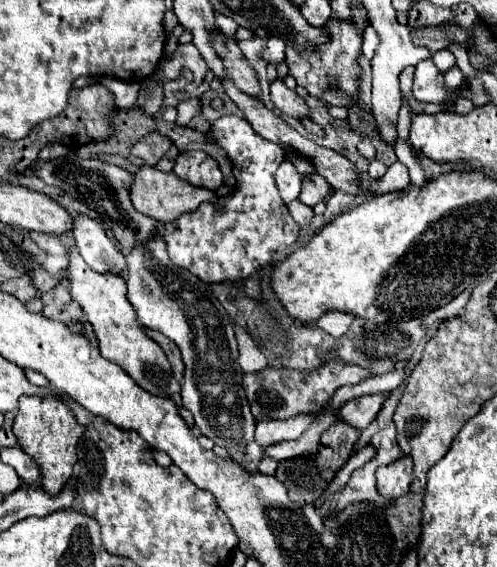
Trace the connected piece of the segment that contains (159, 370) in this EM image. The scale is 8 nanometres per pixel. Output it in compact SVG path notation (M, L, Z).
M71 246L67 250L67 254L69 254L69 266L67 266L69 294L83 308L85 320L93 326L103 358L115 362L141 388L145 388L151 394L171 396L171 394L179 392L179 384L173 378L171 364L169 364L165 352L161 350L161 346L155 340L151 340L143 332L143 328L141 328L141 324L139 324L139 320L135 316L135 310L131 308L131 304L127 300L127 284L125 284L125 280L119 274L111 274L111 272L99 274L95 270L87 268L85 260L79 256L75 246Z

